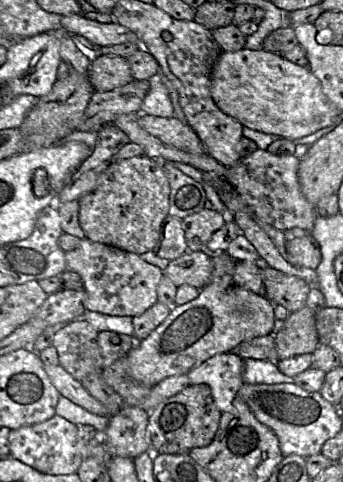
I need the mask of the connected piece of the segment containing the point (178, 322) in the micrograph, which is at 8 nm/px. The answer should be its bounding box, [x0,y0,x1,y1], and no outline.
[126,283,274,387]

